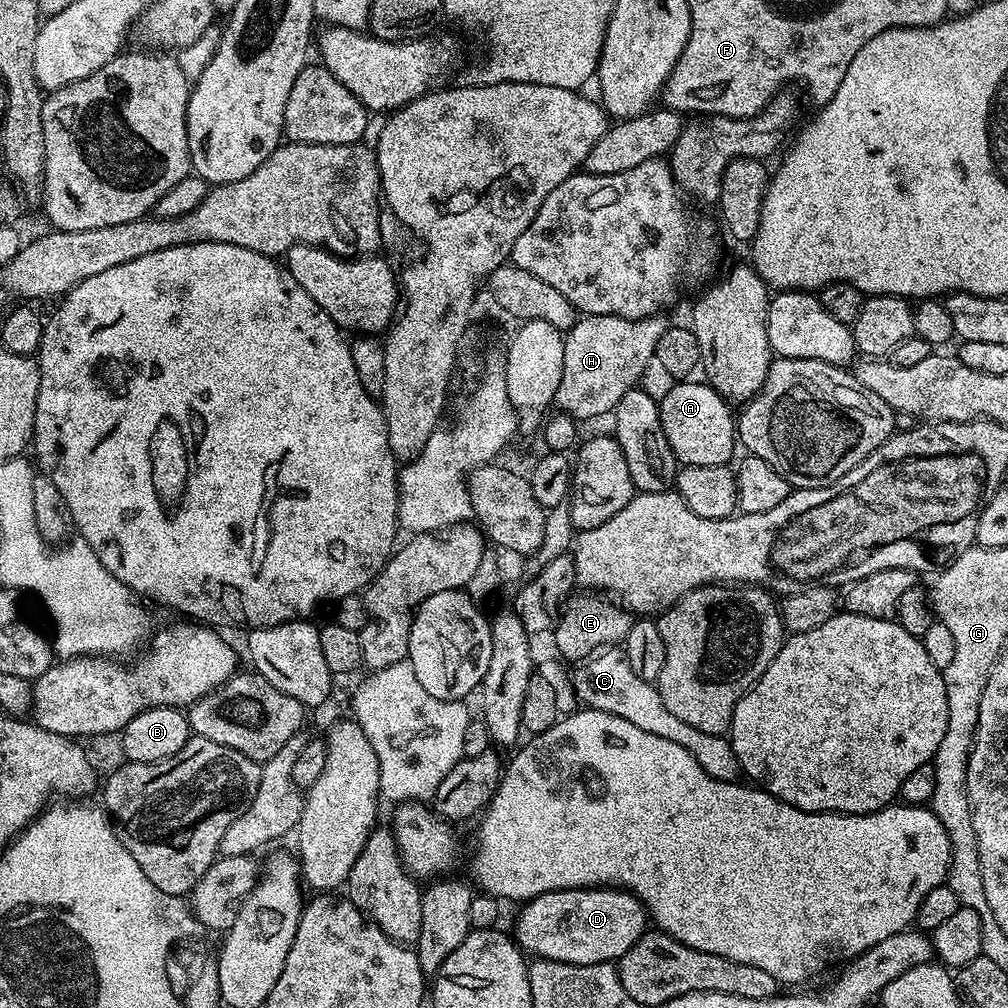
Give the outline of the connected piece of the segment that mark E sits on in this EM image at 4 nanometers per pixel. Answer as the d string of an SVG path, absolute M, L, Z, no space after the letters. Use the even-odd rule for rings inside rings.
M584 590L579 594L581 596L572 594L568 597L554 629L557 650L571 662L580 662L603 649L623 645L634 619L629 609L607 595L592 590Z

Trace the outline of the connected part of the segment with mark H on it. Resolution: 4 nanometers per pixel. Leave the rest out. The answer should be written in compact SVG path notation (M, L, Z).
M602 314L601 316L581 315L576 325L564 337L565 354L563 355L562 382L558 385L555 407L565 412L577 422L592 420L595 416L615 413L618 402L622 402L622 394L641 383L648 363L652 364L656 347L662 334L667 332L670 320L667 315L657 314L641 320L627 320L621 316Z

